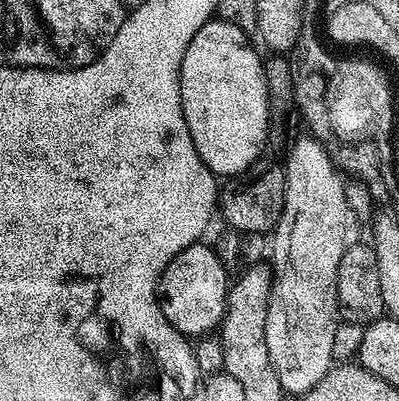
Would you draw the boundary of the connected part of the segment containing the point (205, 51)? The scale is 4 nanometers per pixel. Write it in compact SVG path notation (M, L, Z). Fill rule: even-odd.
M214 18L208 20L191 38L191 46L187 46L187 54L183 54L181 67L181 105L183 118L187 122L187 130L191 130L191 142L195 142L195 150L199 150L199 158L213 171L218 178L240 177L252 164L262 159L265 139L269 136L271 125L271 109L267 82L265 81L265 65L263 56L253 49L250 37L239 26L231 22Z

